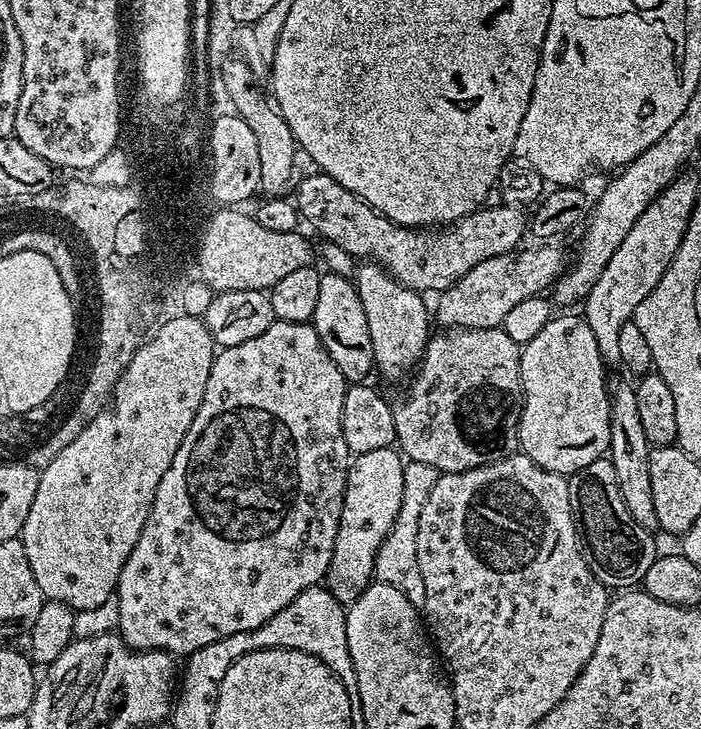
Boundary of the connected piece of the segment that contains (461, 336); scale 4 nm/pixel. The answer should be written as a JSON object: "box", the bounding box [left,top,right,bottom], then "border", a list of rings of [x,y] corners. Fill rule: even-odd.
{"box":[393,327,524,473],"border":[[[503,327],[486,329],[466,329],[457,328],[455,330],[441,331],[441,336],[433,335],[424,347],[424,354],[420,357],[418,367],[411,377],[412,385],[408,388],[408,393],[404,396],[404,401],[393,407],[394,430],[396,431],[396,444],[399,451],[413,464],[429,464],[435,468],[437,473],[445,472],[465,472],[474,470],[478,466],[493,464],[496,460],[501,460],[507,456],[517,455],[520,446],[520,415],[524,409],[524,387],[522,386],[522,374],[520,373],[520,353],[521,345],[506,334]]]}

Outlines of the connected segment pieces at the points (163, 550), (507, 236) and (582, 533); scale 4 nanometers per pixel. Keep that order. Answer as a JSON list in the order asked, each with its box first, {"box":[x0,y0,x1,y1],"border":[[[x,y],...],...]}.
[{"box":[114,320,350,658],"border":[[[277,320],[270,326],[270,330],[266,330],[266,334],[250,338],[250,342],[242,342],[242,346],[220,348],[215,353],[210,366],[210,378],[206,378],[206,390],[202,394],[202,406],[198,406],[198,414],[194,414],[194,422],[190,422],[190,430],[186,430],[166,474],[162,474],[162,482],[158,482],[158,490],[154,494],[150,514],[142,526],[142,534],[138,534],[138,542],[134,550],[130,550],[130,558],[126,558],[118,574],[114,593],[118,606],[116,628],[129,648],[159,650],[176,658],[187,658],[202,646],[210,646],[230,634],[249,632],[262,626],[262,622],[274,618],[282,606],[294,602],[302,590],[317,587],[327,577],[330,558],[334,554],[334,538],[340,525],[350,463],[346,438],[342,434],[345,387],[346,381],[338,366],[334,366],[334,358],[330,358],[316,329],[308,322],[299,324]]]},{"box":[294,171,526,294],"border":[[[313,171],[313,176],[308,176],[300,185],[297,183],[294,203],[301,221],[304,220],[317,232],[320,240],[334,242],[334,246],[342,246],[346,254],[356,257],[360,262],[371,262],[378,265],[393,276],[402,286],[421,294],[439,294],[445,288],[458,282],[467,271],[473,270],[486,258],[498,258],[507,252],[517,251],[521,247],[524,232],[526,236],[526,212],[523,207],[515,204],[497,202],[493,208],[481,206],[468,216],[457,220],[455,224],[437,227],[435,230],[428,228],[407,228],[404,224],[395,224],[382,213],[375,212],[362,198],[350,194],[346,186],[334,182],[325,172]]]},{"box":[567,458,658,590],"border":[[[601,458],[590,462],[590,466],[571,473],[567,482],[572,517],[576,520],[586,566],[590,566],[594,578],[609,590],[635,589],[643,581],[646,570],[650,570],[656,561],[658,549],[652,541],[653,533],[638,526],[630,510],[626,510],[622,490],[618,490],[618,478],[614,478],[612,461]]]}]

